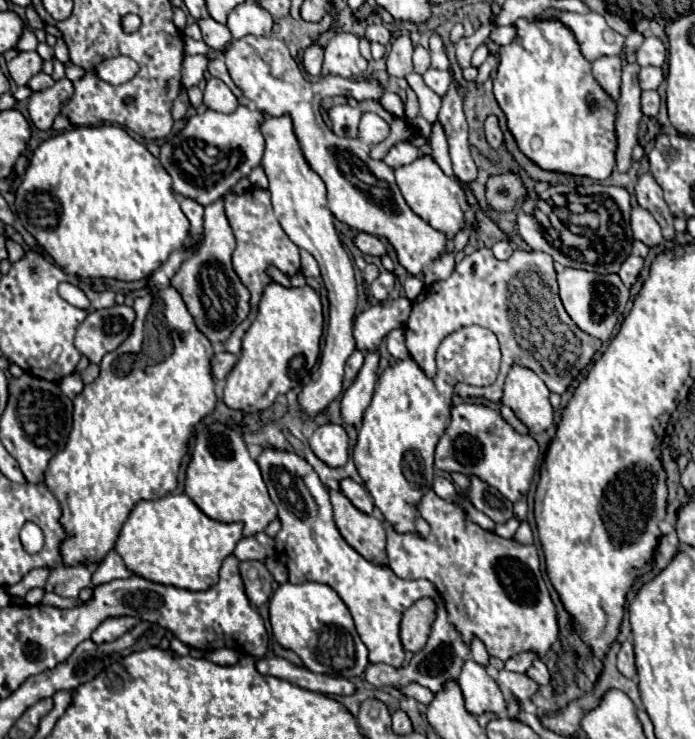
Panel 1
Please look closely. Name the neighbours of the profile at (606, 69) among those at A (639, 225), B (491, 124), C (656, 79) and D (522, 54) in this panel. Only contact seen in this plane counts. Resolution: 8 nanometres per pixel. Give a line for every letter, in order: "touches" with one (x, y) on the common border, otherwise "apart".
A: apart
B: apart
C: apart
D: touches (600, 84)

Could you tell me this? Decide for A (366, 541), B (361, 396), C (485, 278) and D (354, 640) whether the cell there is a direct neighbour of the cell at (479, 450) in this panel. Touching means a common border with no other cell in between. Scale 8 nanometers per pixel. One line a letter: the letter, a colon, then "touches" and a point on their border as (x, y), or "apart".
A: apart
B: apart
C: touches (487, 402)
D: apart

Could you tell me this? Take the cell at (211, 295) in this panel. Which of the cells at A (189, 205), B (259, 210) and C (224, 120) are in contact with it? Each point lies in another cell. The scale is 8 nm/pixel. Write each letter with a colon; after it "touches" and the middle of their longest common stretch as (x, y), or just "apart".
A: touches (202, 224)
B: touches (234, 267)
C: touches (213, 202)

